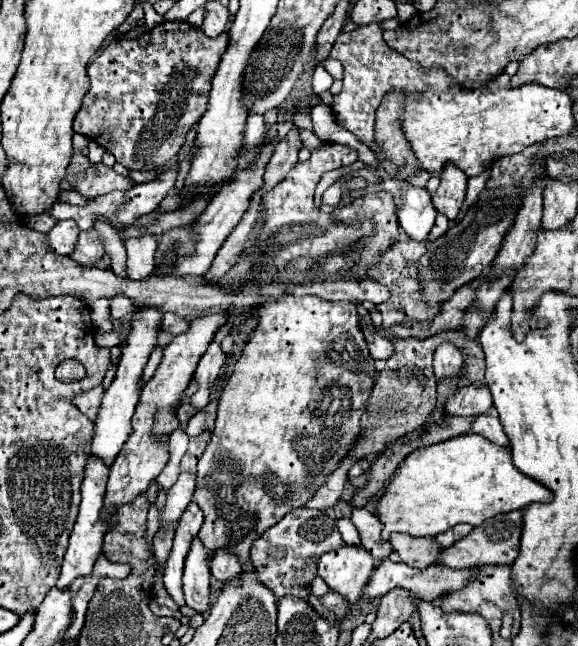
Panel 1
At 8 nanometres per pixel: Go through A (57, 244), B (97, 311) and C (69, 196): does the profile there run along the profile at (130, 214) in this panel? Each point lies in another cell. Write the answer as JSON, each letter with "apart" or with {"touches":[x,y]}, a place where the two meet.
{"A":{"touches":[72,221]},"B":"apart","C":{"touches":[73,204]}}

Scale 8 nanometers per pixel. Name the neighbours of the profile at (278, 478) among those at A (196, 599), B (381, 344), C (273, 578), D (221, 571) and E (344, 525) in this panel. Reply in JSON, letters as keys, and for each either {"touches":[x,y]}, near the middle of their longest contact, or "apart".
{"A":{"touches":[203,546]},"B":{"touches":[370,354]},"C":{"touches":[267,529]},"D":{"touches":[228,552]},"E":"apart"}

